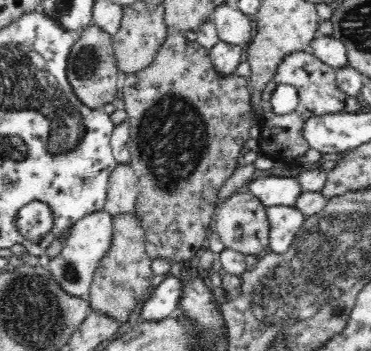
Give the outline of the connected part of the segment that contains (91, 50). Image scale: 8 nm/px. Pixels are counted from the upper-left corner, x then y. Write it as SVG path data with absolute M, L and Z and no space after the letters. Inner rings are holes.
M91 24L80 30L69 55L65 74L75 92L77 99L81 100L91 109L101 109L111 103L117 95L117 73L119 68L114 56L112 36L103 31L99 26Z

